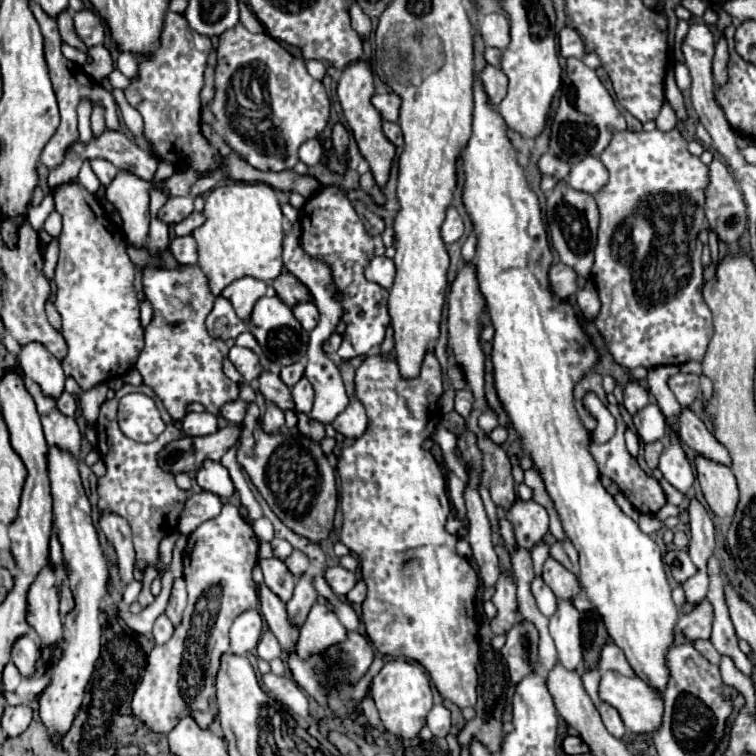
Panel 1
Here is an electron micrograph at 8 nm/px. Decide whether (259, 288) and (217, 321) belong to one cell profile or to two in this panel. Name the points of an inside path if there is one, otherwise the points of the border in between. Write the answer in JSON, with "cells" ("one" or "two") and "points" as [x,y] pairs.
{"cells":"two","points":[[221,296],[228,299],[232,307],[234,307],[236,315],[242,321],[247,322]]}

